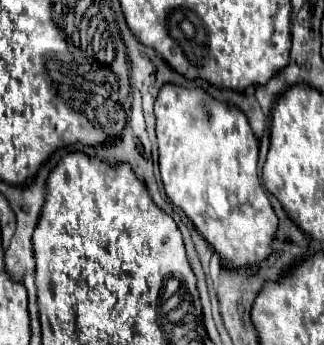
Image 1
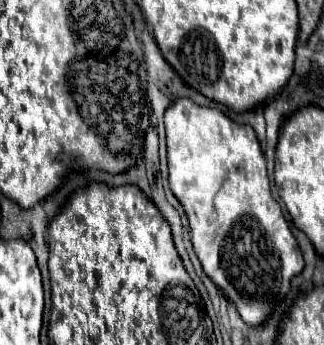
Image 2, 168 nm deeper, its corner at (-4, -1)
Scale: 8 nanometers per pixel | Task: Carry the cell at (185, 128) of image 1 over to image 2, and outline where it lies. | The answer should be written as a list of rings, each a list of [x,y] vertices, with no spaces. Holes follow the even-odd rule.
[[[176,98],[164,114],[170,190],[184,206],[190,228],[194,252],[202,262],[204,272],[234,302],[242,320],[250,326],[262,324],[274,306],[288,294],[292,276],[304,268],[302,252],[280,204],[272,198],[266,174],[266,160],[252,126],[236,124],[224,112],[210,106],[200,106],[190,98]]]

